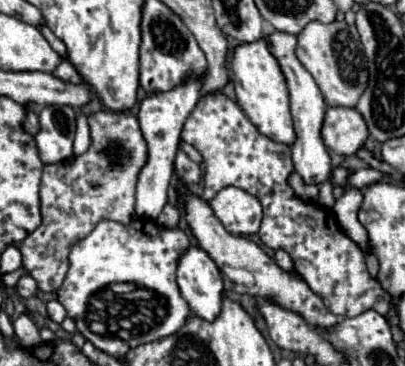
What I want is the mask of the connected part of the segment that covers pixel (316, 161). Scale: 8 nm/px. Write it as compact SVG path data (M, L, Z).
M272 32L266 38L270 42L270 50L274 52L274 56L278 58L278 62L282 66L282 72L284 72L284 76L288 80L288 88L290 88L290 108L292 108L292 120L294 120L294 130L296 130L296 140L292 144L294 168L304 178L306 184L322 184L322 182L330 180L330 176L332 176L330 156L322 142L322 136L320 136L326 102L324 102L322 92L320 92L318 84L314 82L314 78L306 72L306 68L296 58L296 52L294 52L296 36L286 34L286 32Z

